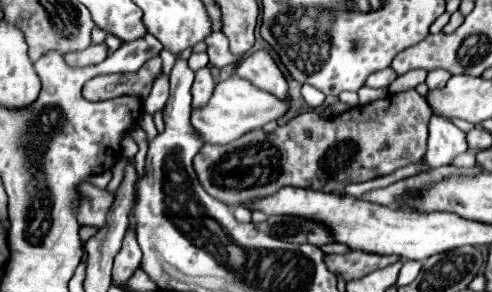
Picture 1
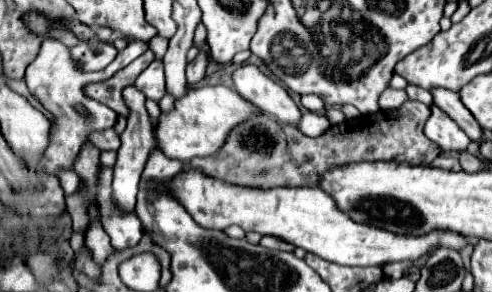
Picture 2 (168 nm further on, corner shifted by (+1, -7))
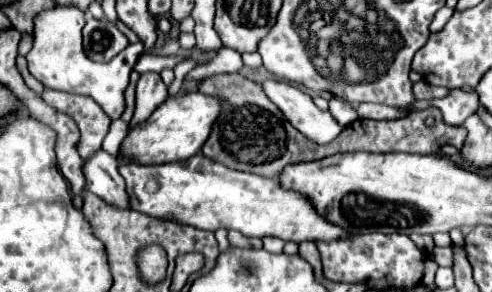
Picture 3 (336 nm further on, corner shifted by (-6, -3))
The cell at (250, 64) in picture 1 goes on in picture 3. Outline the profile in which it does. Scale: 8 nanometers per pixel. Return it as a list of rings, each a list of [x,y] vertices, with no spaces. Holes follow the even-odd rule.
[[[266,79],[262,87],[268,99],[292,123],[292,127],[298,129],[310,141],[322,145],[336,139],[336,135],[340,135],[342,127],[334,121],[334,117],[328,111],[320,111],[314,105],[312,97],[302,89],[276,79]]]

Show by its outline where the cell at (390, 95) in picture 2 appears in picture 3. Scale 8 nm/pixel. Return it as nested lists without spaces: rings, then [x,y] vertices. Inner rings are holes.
[[[424,81],[414,83],[412,91],[414,91],[414,97],[416,97],[416,99],[434,99],[434,97],[446,97],[446,95],[450,93],[450,90],[445,87],[428,85],[428,83],[424,83]]]

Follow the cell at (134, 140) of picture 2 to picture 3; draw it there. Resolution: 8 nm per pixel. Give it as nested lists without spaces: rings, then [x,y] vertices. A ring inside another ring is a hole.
[[[158,73],[140,75],[140,81],[136,85],[136,111],[130,121],[130,127],[136,127],[136,123],[146,121],[152,115],[152,111],[166,101],[166,97],[168,91]]]

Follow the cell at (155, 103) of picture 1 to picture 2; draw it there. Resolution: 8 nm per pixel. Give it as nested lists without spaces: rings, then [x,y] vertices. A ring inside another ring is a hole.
[[[153,61],[135,81],[137,89],[143,91],[147,95],[147,99],[163,99],[165,95],[165,75],[163,75],[163,63],[161,61]]]

